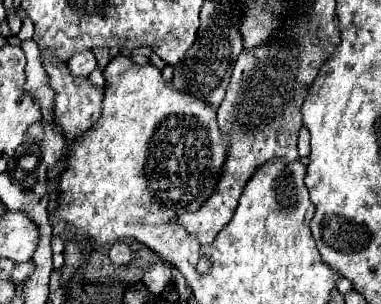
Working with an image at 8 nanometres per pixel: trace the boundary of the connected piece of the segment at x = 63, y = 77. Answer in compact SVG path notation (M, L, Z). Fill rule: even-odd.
M42 56L42 64L50 76L50 84L54 88L56 96L56 120L62 126L64 134L68 140L74 140L80 136L84 130L92 128L96 120L100 118L100 108L102 108L102 88L96 88L90 80L80 80L74 78L68 70L66 64L56 64L56 60L48 60L48 56Z

